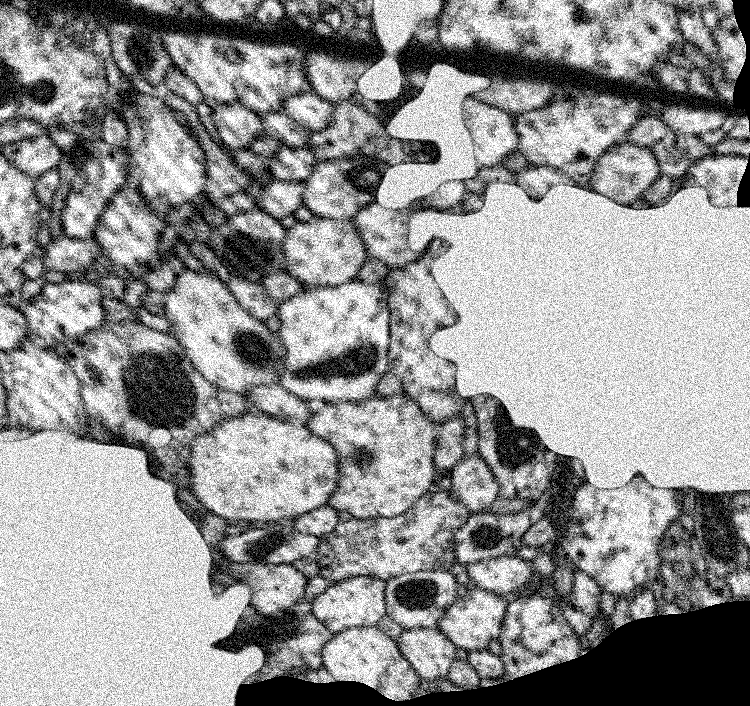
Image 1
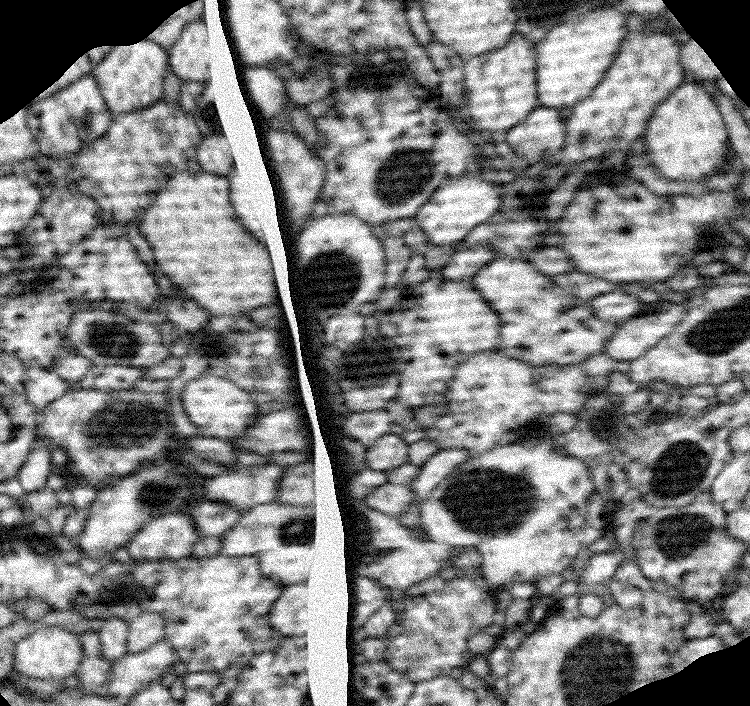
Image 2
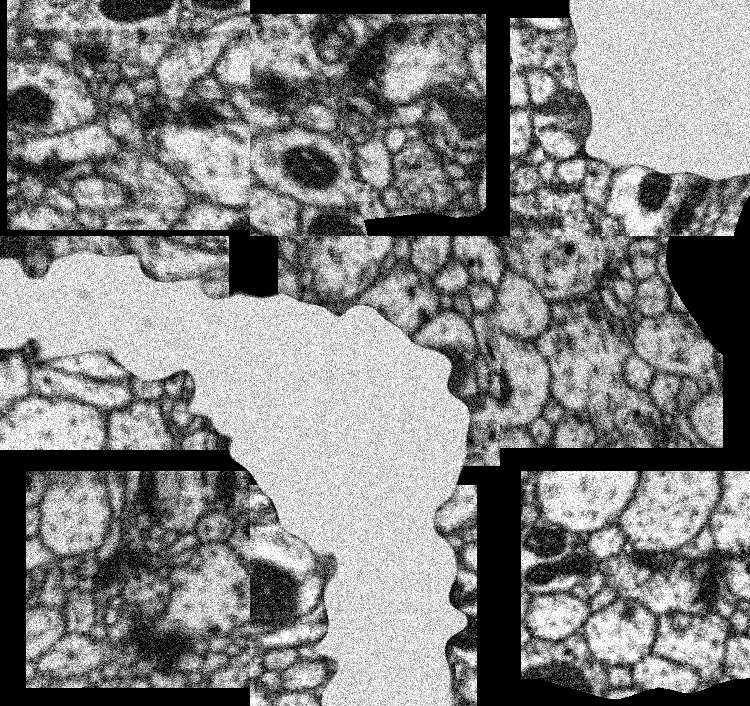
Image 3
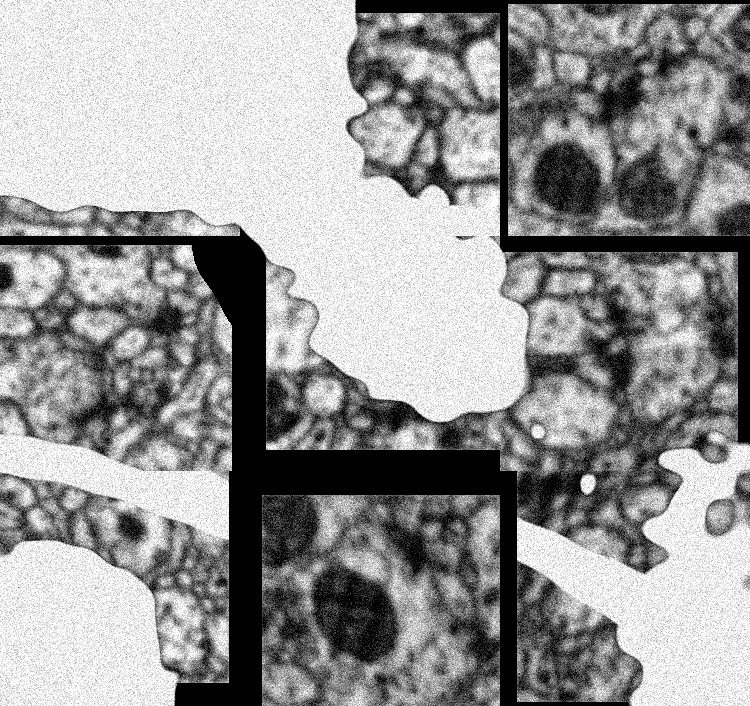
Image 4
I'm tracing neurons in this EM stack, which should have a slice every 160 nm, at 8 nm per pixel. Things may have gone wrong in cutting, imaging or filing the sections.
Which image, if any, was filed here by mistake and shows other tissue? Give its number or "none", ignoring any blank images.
none

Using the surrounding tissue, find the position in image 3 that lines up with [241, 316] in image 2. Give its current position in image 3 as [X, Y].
[146, 395]

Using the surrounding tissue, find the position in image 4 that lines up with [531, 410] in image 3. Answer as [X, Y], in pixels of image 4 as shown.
[21, 294]

